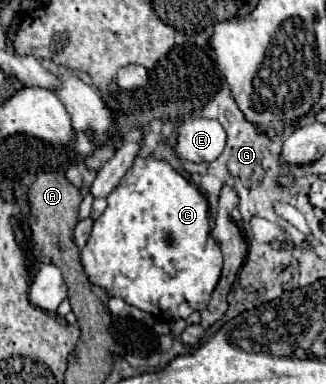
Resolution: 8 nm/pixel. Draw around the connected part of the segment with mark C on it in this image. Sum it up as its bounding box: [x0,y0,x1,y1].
[82,156,222,320]

